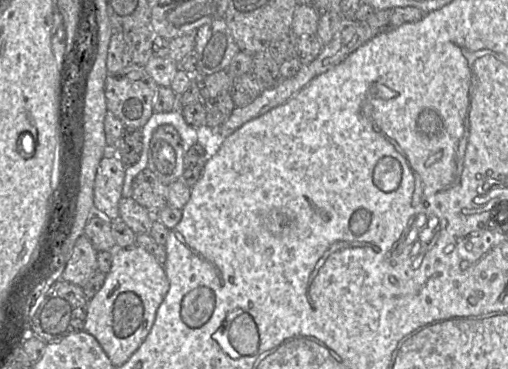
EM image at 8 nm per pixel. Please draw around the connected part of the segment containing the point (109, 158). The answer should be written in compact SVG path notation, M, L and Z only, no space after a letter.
M106 153L94 181L94 207L110 220L118 219L126 167L116 153Z

